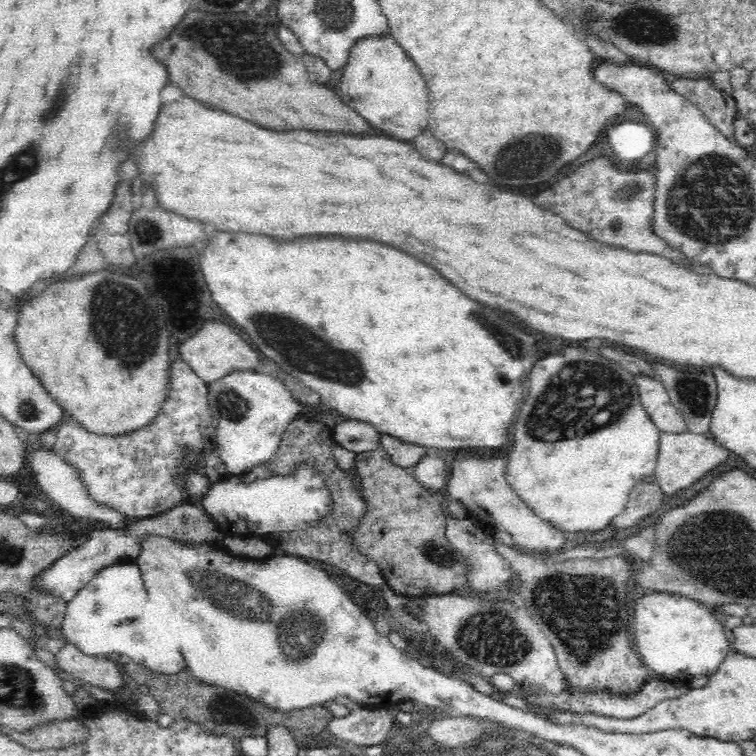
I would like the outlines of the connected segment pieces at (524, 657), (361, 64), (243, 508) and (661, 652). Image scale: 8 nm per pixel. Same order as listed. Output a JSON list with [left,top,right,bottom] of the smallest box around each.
[[409,593,567,694],[340,35,428,140],[201,462,332,538],[634,594,731,683]]

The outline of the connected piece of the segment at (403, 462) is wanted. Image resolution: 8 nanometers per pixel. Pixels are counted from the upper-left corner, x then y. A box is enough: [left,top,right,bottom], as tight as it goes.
[380,434,430,470]

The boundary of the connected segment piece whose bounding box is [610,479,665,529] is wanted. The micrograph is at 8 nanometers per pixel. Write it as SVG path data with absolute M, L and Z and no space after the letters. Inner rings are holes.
M653 479L639 482L630 491L624 512L613 518L610 524L616 529L635 526L638 520L642 520L644 516L648 516L660 508L664 496L662 489Z

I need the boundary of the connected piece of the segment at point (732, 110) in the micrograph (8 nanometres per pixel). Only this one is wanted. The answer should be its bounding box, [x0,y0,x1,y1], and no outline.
[670,77,737,138]

